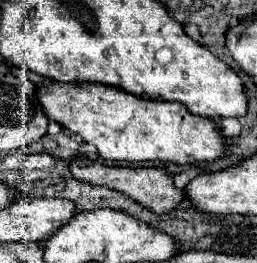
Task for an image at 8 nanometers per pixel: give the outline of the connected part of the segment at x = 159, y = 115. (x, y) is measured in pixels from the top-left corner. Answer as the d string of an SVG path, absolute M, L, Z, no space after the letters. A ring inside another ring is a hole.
M56 83L38 85L36 89L38 103L42 105L48 119L60 123L66 131L82 137L86 143L96 145L98 153L108 161L174 161L174 163L204 163L222 157L226 139L220 135L218 127L204 117L192 115L182 103L144 99L128 91L116 89L104 83Z

